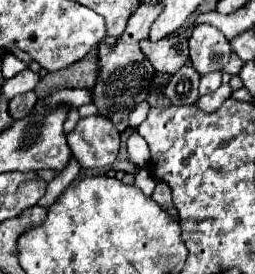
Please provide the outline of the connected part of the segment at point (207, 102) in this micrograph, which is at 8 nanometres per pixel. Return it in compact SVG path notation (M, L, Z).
M221 85L217 91L199 97L197 107L199 107L201 111L215 111L215 109L221 107L221 103L223 103L227 97L231 97L231 93L233 93L233 91L231 91L229 85Z

